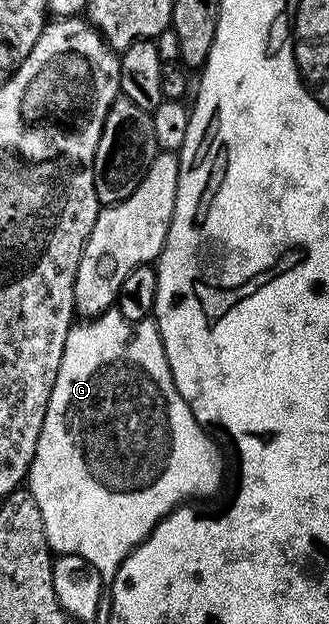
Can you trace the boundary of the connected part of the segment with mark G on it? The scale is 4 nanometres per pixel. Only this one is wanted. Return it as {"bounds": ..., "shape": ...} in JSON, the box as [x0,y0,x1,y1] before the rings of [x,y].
{"bounds":[26,308,226,580],"shape":[[[115,308],[97,314],[91,320],[80,320],[73,325],[66,336],[66,348],[62,352],[62,364],[58,368],[58,380],[54,380],[54,388],[50,392],[50,400],[46,408],[46,420],[42,424],[42,432],[38,440],[38,448],[34,452],[32,467],[28,469],[26,489],[38,500],[38,508],[42,512],[42,524],[46,528],[48,548],[53,555],[77,554],[82,556],[106,580],[116,575],[122,560],[136,547],[139,542],[147,538],[169,512],[177,506],[185,505],[189,500],[204,500],[207,494],[212,494],[221,486],[226,478],[226,458],[221,447],[214,441],[213,435],[198,424],[194,412],[182,400],[172,383],[172,373],[166,360],[164,345],[155,321],[128,322]]]}

